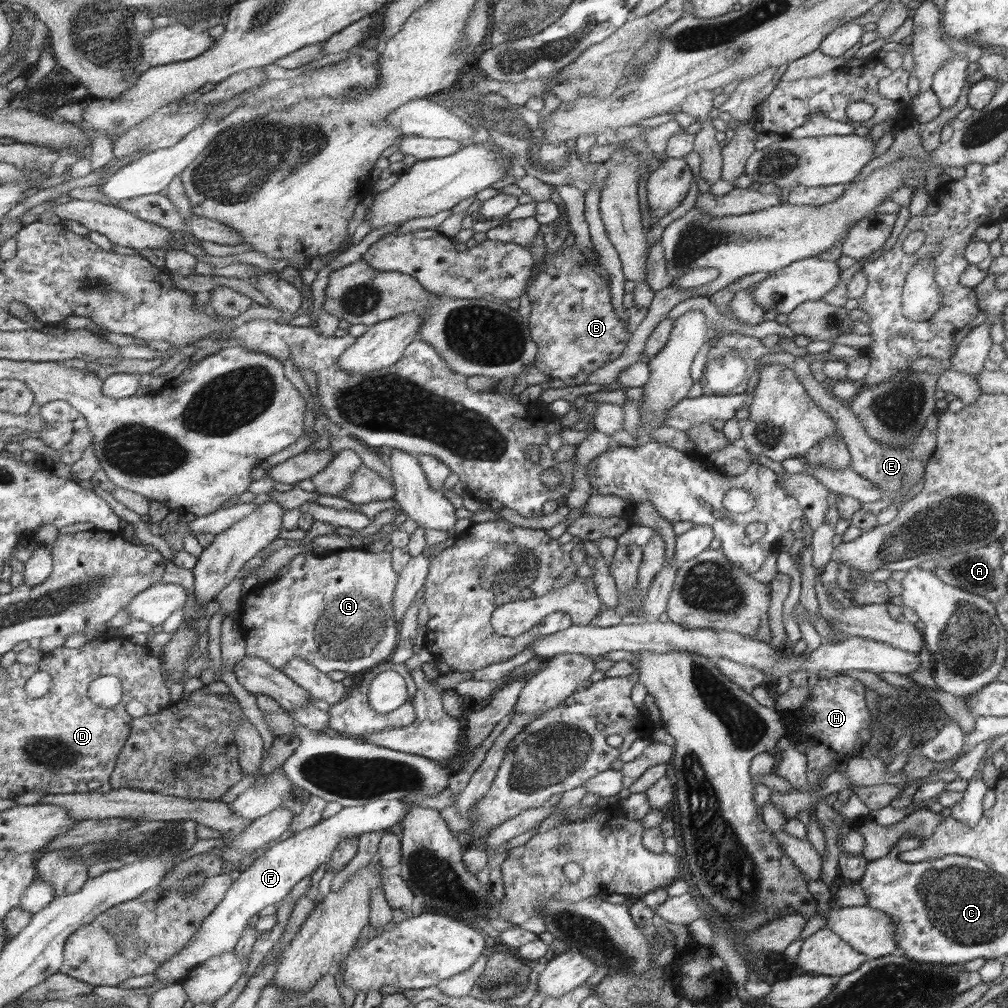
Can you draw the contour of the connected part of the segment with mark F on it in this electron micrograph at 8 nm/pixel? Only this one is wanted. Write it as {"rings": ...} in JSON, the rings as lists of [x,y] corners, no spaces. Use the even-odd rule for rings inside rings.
{"rings":[[[373,799],[362,806],[343,807],[340,812],[322,819],[317,825],[298,832],[284,842],[272,845],[264,855],[247,867],[246,871],[237,876],[222,902],[211,916],[202,922],[194,938],[170,961],[164,962],[155,970],[158,982],[144,987],[145,994],[151,996],[167,986],[181,982],[192,969],[202,965],[209,958],[235,950],[248,927],[248,919],[270,904],[278,905],[298,881],[313,874],[322,862],[330,860],[332,851],[342,838],[360,836],[364,832],[384,832],[394,824],[399,824],[408,807],[408,803],[401,799]]]}

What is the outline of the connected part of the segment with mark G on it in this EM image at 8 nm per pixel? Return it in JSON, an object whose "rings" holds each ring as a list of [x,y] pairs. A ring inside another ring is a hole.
{"rings":[[[362,548],[341,549],[327,555],[302,552],[288,564],[288,572],[280,579],[258,584],[242,599],[237,622],[246,638],[246,652],[263,658],[270,666],[282,670],[293,660],[303,658],[320,672],[341,670],[347,674],[362,672],[388,662],[400,642],[400,623],[395,616],[395,590],[399,576],[394,570],[391,554],[372,554]]]}

